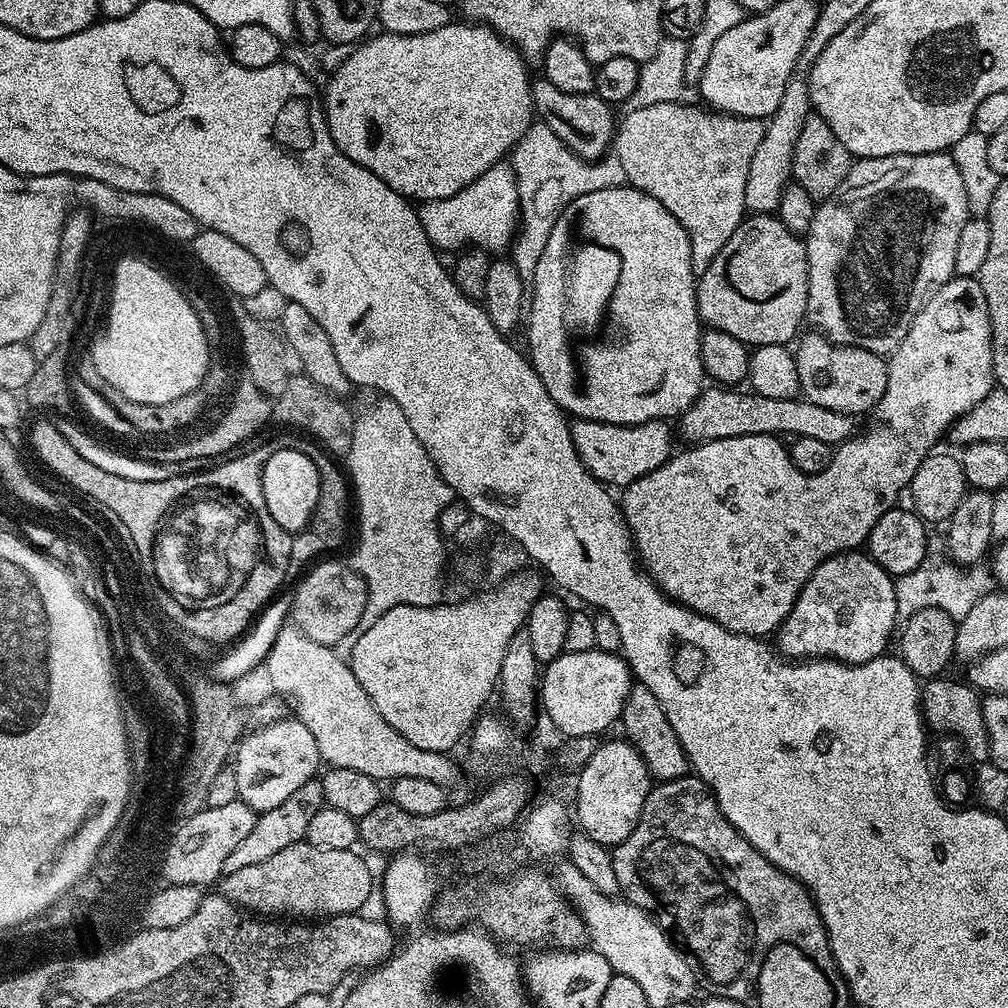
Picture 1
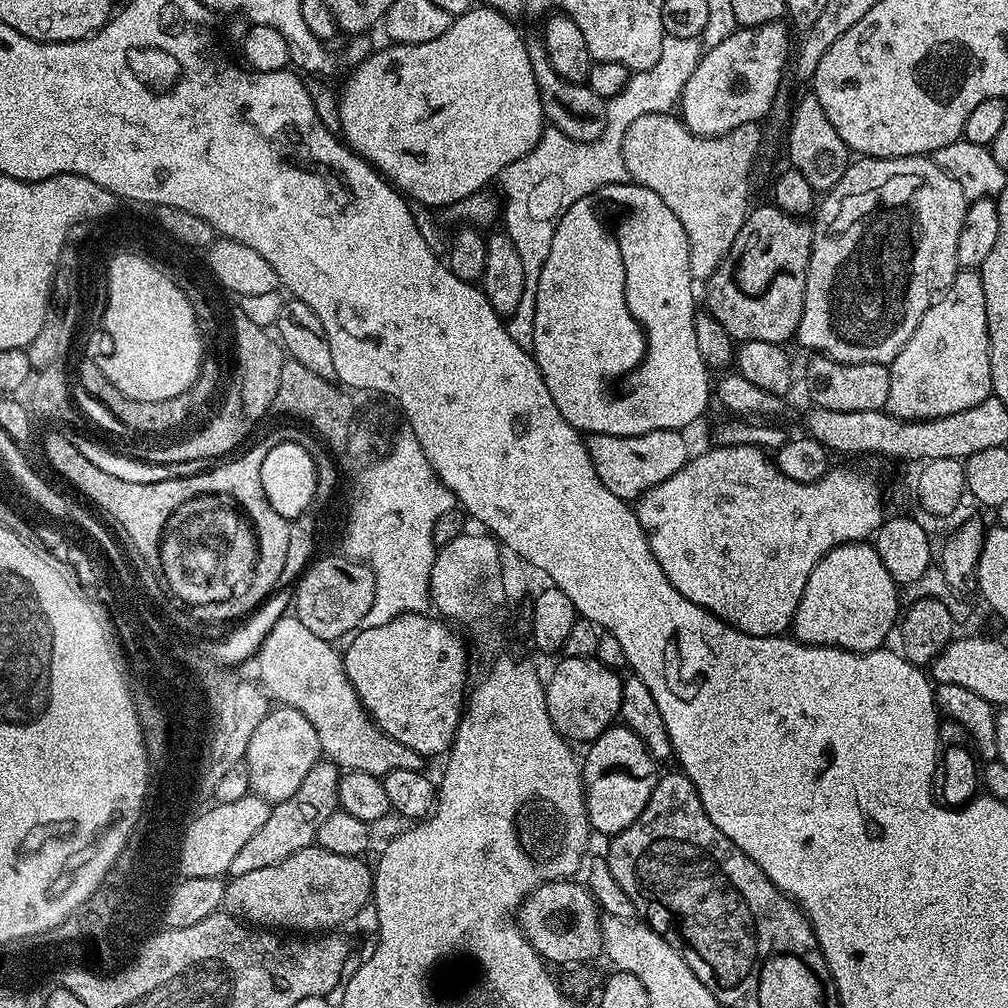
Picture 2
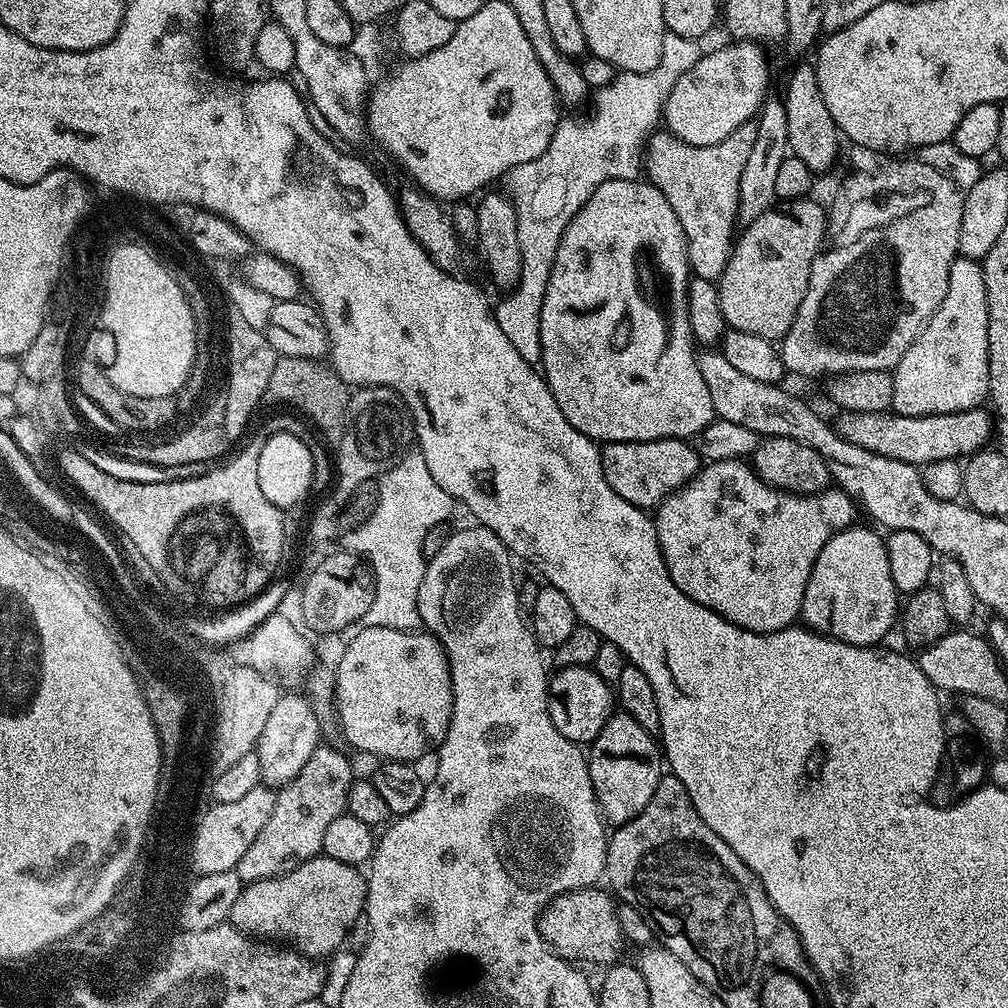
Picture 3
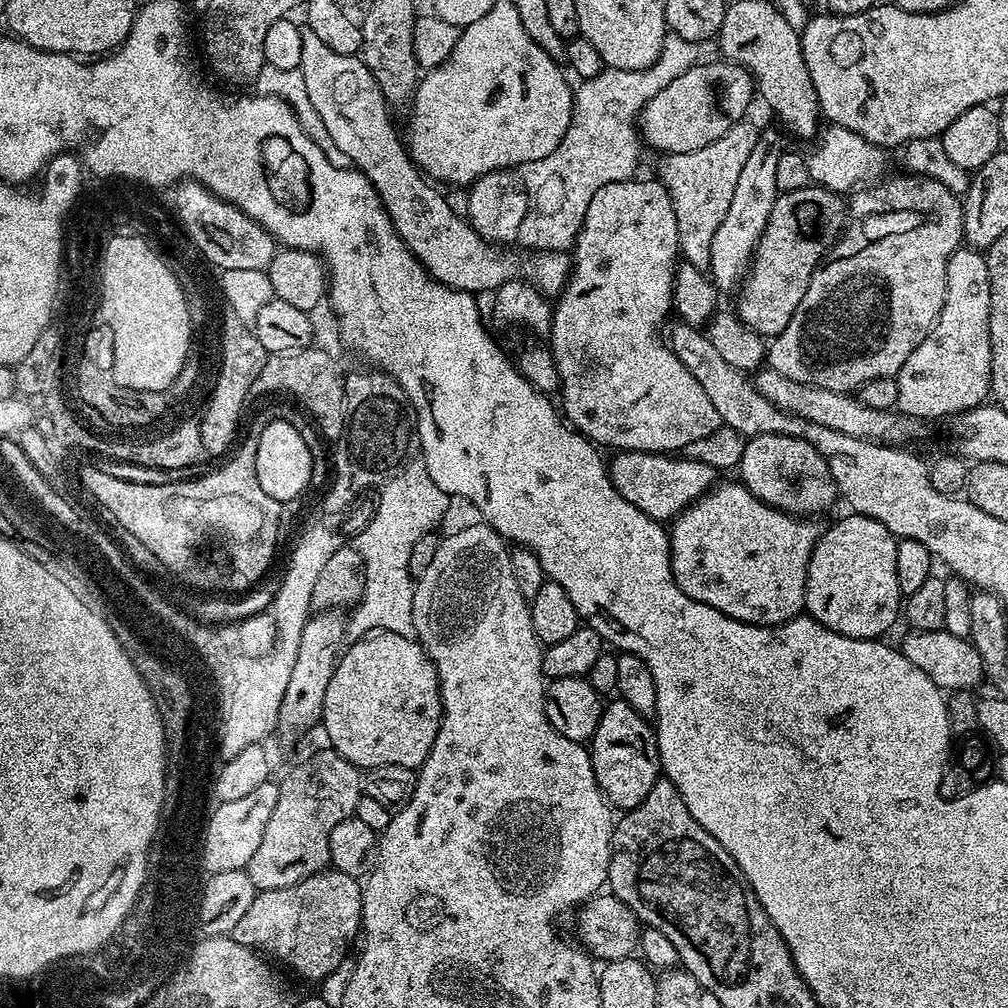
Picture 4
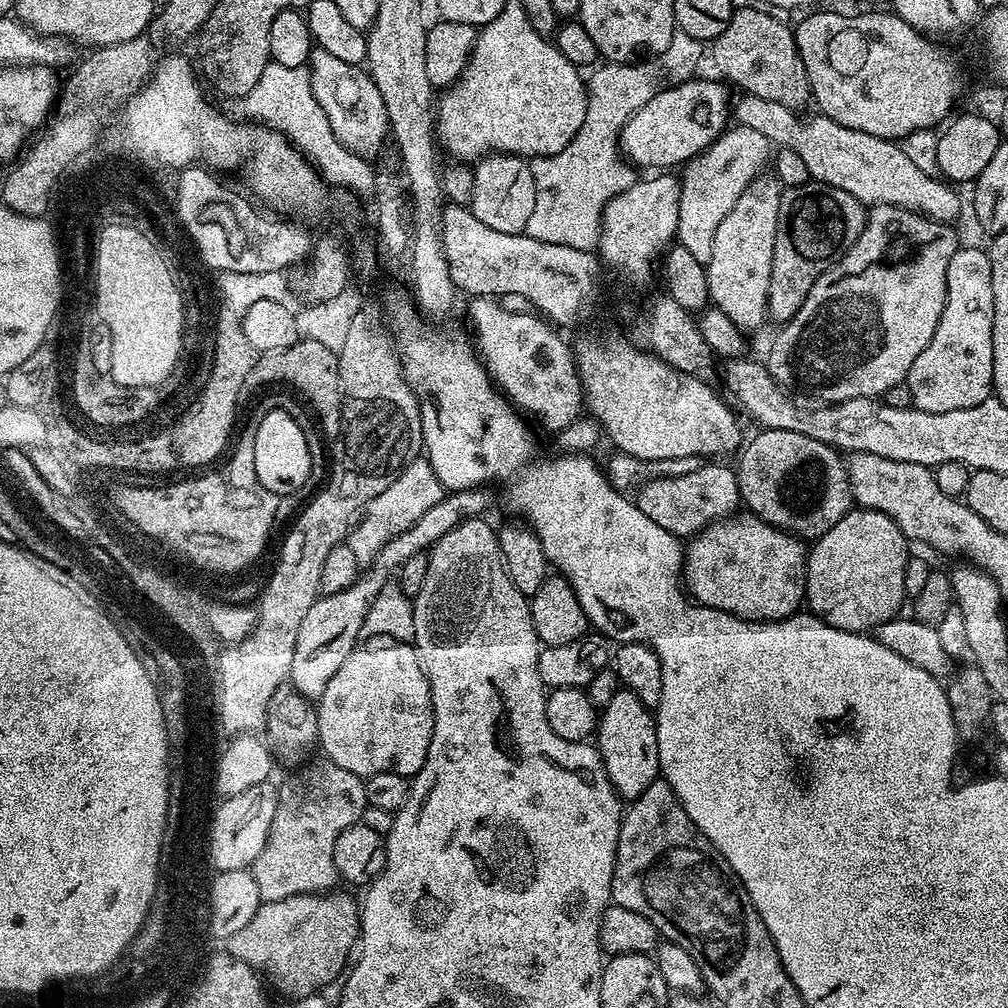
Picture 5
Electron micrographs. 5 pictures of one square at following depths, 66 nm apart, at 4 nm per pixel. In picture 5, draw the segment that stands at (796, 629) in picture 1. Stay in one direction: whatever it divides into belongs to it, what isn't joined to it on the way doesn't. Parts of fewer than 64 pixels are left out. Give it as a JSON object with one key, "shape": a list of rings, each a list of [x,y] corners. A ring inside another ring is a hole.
{"shape":[[[853,507],[852,511],[845,514],[845,516],[830,530],[826,530],[826,534],[819,536],[813,544],[816,545],[814,545],[813,548],[811,545],[810,551],[806,556],[806,604],[807,607],[812,607],[809,609],[811,609],[815,615],[819,616],[821,620],[825,620],[830,626],[841,628],[847,632],[868,634],[875,630],[879,624],[885,624],[887,620],[893,619],[893,617],[899,613],[896,611],[899,610],[900,603],[902,603],[903,600],[906,600],[906,593],[904,590],[904,570],[910,559],[910,553],[908,553],[910,544],[902,534],[902,530],[886,514],[875,512],[872,508]]]}

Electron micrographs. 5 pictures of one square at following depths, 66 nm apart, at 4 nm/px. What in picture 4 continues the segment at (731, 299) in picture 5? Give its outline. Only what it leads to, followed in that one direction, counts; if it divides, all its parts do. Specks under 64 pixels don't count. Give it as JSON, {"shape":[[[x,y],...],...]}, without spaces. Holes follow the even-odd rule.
{"shape":[[[779,127],[776,128],[768,128],[757,135],[754,150],[750,152],[750,158],[742,166],[742,174],[738,174],[738,186],[734,186],[734,198],[730,198],[730,210],[726,210],[726,218],[722,218],[718,234],[714,234],[714,242],[710,248],[712,259],[710,275],[715,280],[717,289],[725,290],[724,288],[732,287],[735,289],[745,279],[756,250],[760,247],[760,239],[770,218],[770,210],[774,210],[774,202],[778,195],[776,191],[778,158],[782,158],[786,150],[785,133]]]}

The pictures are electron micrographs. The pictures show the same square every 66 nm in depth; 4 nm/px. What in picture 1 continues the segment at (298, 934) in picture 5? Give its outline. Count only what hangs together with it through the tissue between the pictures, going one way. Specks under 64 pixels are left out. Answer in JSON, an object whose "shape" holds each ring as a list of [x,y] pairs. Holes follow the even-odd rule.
{"shape":[[[301,842],[286,846],[286,850],[278,850],[278,854],[266,858],[266,862],[258,862],[224,876],[218,888],[231,904],[237,904],[249,913],[264,918],[299,918],[312,922],[317,918],[356,914],[368,897],[372,884],[359,851],[351,848],[322,850]]]}

